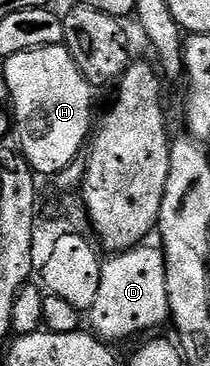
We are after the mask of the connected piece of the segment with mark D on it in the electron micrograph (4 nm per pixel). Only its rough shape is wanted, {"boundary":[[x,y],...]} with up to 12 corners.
{"boundary":[[140,245],[101,269],[90,330],[127,339],[168,322],[165,257]]}

